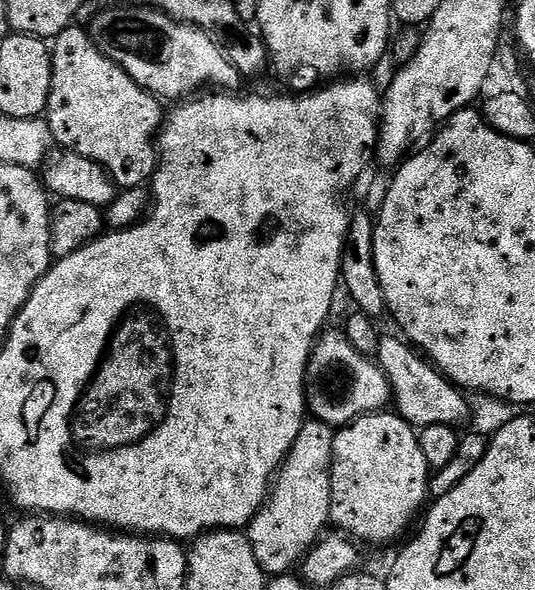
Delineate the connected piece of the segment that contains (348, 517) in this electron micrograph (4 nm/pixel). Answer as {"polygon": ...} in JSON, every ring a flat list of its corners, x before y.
{"polygon":[[391,410,371,412,336,431,331,455,330,523,336,524,340,533,360,545,391,544,414,522,415,515,417,520,428,500,425,454,421,454,416,429,402,416]]}

